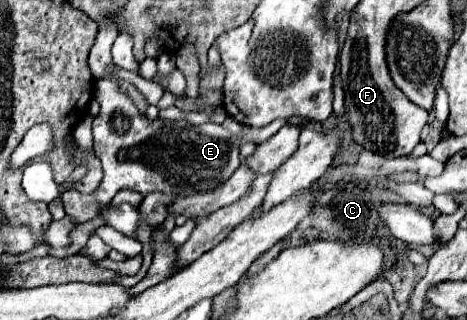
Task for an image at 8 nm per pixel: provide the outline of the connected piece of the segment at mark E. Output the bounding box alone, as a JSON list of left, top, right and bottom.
[63,78,241,222]

